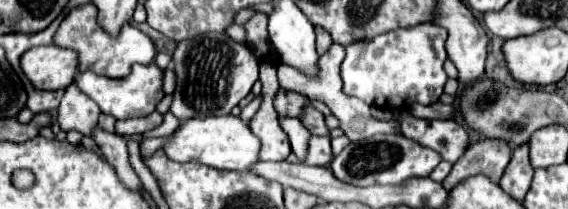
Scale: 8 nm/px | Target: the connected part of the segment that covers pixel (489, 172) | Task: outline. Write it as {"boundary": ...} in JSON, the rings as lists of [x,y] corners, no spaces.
{"boundary":[[[480,140],[470,146],[464,156],[452,166],[452,172],[446,176],[442,186],[452,190],[460,180],[470,178],[474,174],[486,174],[492,182],[498,182],[510,162],[512,150],[508,144],[500,144],[500,140]]]}

